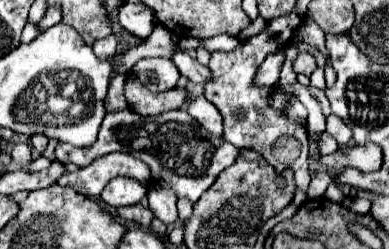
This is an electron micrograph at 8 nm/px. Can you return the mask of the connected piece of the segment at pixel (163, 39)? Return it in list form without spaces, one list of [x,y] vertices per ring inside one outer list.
[[[158,24],[158,28],[152,30],[152,34],[142,40],[138,46],[130,48],[124,56],[116,56],[114,66],[120,66],[118,72],[130,72],[130,68],[136,64],[136,60],[148,58],[148,56],[166,56],[170,58],[178,48],[172,42],[172,34],[168,28]]]

